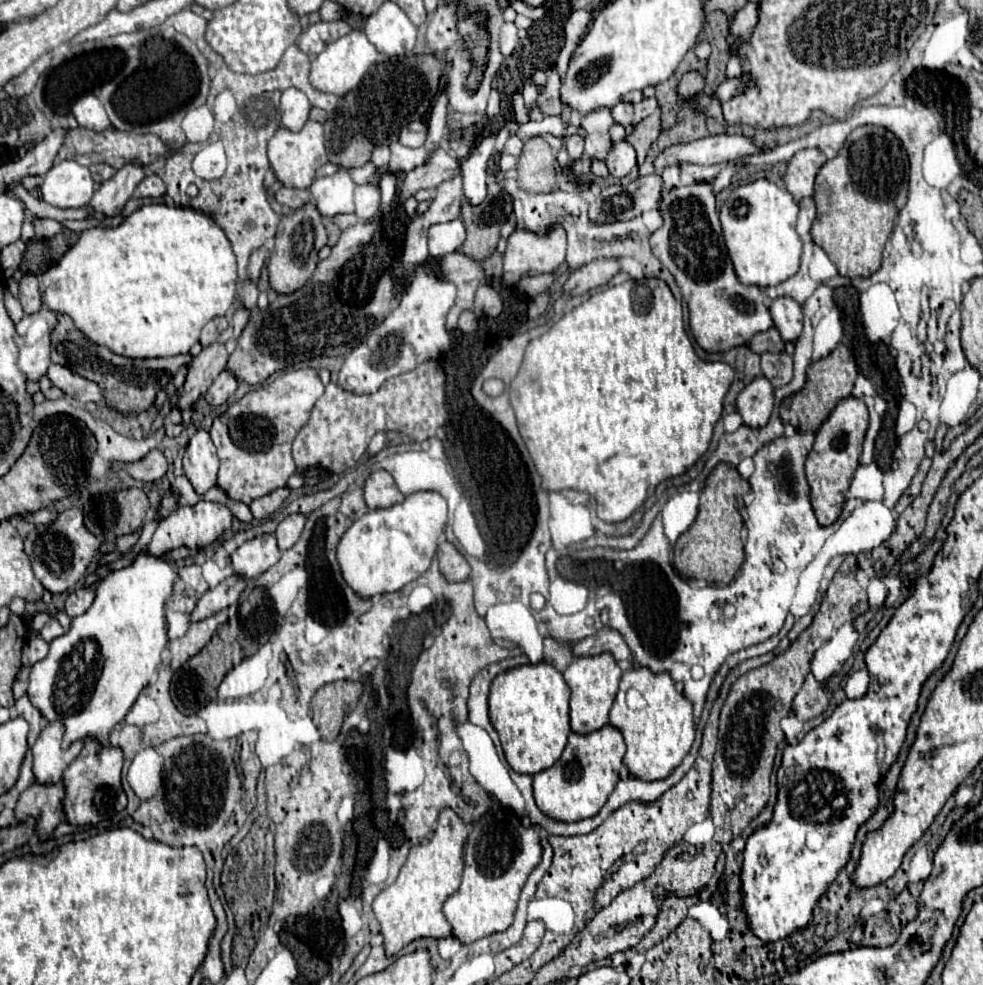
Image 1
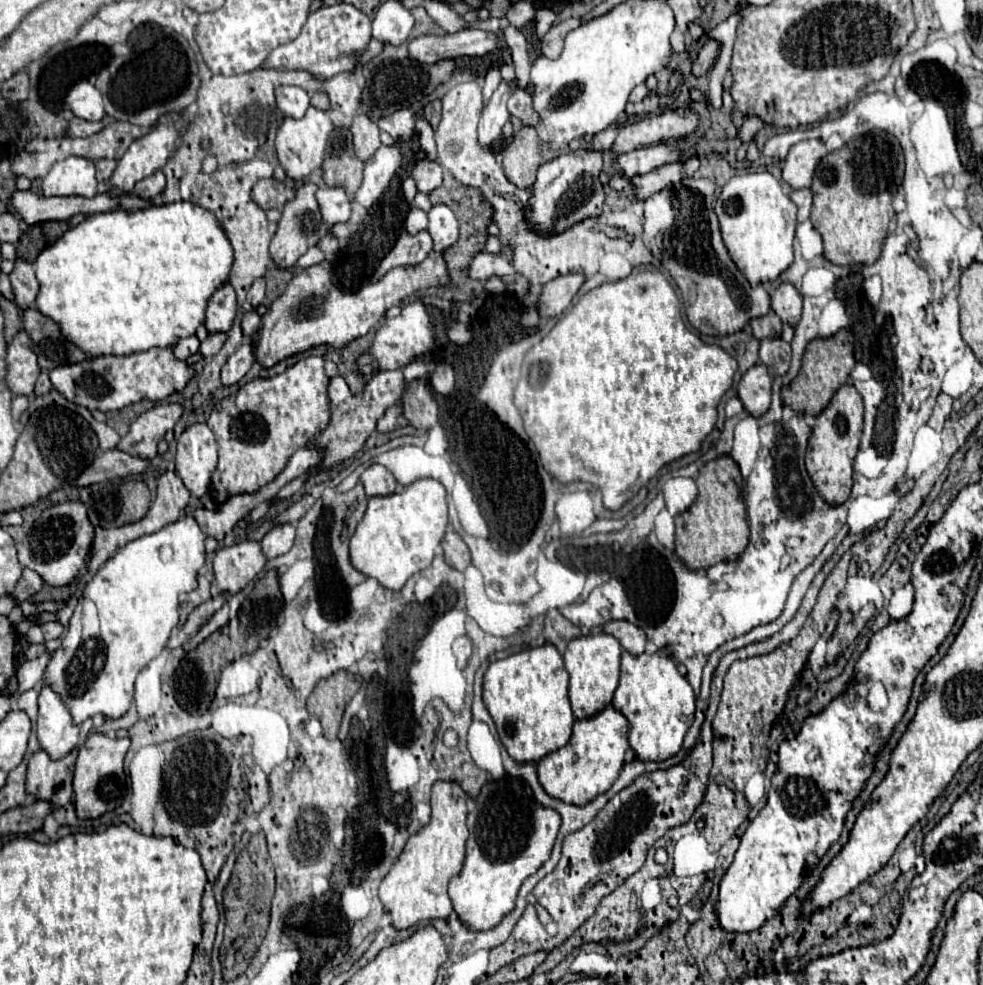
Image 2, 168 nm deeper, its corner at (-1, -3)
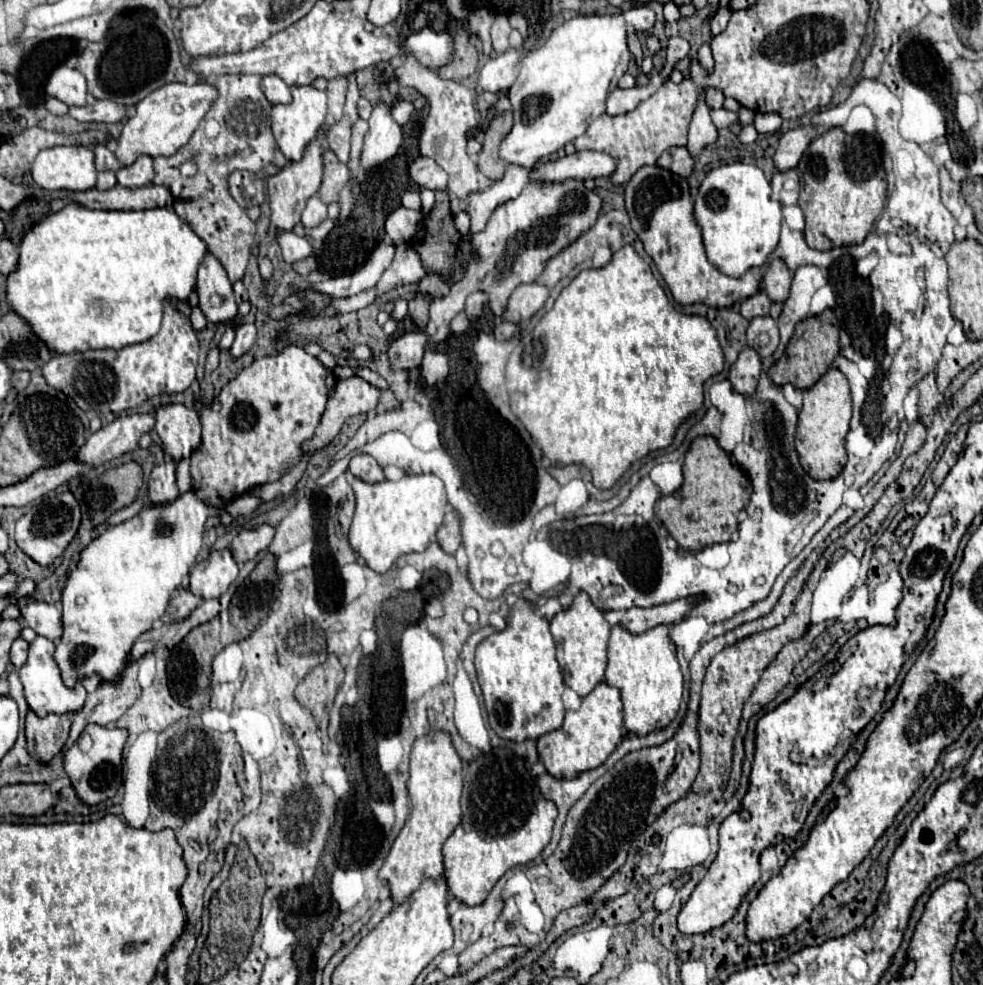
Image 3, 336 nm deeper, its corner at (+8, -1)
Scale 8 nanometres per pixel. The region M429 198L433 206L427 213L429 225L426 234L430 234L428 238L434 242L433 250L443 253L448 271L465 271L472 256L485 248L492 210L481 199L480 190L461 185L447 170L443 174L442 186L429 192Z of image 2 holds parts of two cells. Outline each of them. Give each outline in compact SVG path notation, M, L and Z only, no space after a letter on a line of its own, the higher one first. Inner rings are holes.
M447 170L443 174L442 186L429 192L429 198L433 204L446 204L456 215L459 226L458 239L447 250L444 250L443 257L448 271L465 271L467 266L470 265L472 256L485 248L486 238L489 235L488 224L492 221L492 210L488 203L484 203L481 199L480 190L461 185L461 182L456 181L452 173Z
M444 203L433 204L427 213L429 225L426 231L428 238L433 241L433 250L444 253L449 246L457 242L459 226L456 215Z

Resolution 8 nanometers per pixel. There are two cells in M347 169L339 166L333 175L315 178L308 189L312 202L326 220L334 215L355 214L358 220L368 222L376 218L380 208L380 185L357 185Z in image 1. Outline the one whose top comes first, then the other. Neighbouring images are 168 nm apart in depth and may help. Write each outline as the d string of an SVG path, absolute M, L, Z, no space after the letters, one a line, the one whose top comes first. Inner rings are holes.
M339 166L339 171L333 175L315 178L308 189L312 202L326 220L334 215L354 214L354 194L358 185L347 169Z
M378 184L358 185L354 194L354 214L360 221L368 222L376 218L381 203L381 193Z

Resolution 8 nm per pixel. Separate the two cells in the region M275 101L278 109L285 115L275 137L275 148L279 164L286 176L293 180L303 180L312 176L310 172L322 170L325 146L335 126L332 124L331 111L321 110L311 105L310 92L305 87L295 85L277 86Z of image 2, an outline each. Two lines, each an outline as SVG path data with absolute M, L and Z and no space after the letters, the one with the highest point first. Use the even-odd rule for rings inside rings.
M295 85L277 86L275 101L278 109L290 118L302 118L311 106L310 92L305 87Z
M311 105L302 118L284 117L275 137L275 148L279 164L283 166L286 176L293 180L303 180L312 176L310 172L322 170L325 146L335 126L332 125L331 111L321 110Z

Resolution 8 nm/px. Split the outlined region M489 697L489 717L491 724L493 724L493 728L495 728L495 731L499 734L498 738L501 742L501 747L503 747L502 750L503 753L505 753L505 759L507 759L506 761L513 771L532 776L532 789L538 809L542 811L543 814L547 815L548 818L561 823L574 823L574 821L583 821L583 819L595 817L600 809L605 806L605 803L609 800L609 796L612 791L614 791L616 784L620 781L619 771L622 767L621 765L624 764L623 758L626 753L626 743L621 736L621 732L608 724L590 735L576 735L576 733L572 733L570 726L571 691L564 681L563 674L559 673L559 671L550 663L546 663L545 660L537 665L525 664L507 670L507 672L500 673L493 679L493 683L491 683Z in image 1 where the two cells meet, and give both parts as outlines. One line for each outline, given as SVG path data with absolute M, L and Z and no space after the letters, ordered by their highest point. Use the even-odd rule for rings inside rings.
M545 660L537 665L521 665L497 675L491 683L489 697L491 724L499 734L498 738L503 747L505 759L511 769L517 773L533 776L553 767L559 761L567 746L569 734L572 733L570 726L571 691L564 681L563 674Z
M609 724L590 735L570 733L559 761L553 767L532 776L532 789L538 809L548 818L561 823L595 817L620 781L619 771L624 764L625 753L626 743L621 732Z

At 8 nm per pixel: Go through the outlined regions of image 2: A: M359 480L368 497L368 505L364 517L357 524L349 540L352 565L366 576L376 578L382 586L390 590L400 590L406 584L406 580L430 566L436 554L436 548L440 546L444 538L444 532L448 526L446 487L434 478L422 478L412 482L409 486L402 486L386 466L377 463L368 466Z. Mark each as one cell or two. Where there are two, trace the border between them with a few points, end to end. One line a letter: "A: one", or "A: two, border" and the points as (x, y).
A: two, border (396, 480), (395, 490), (391, 493), (368, 497)

